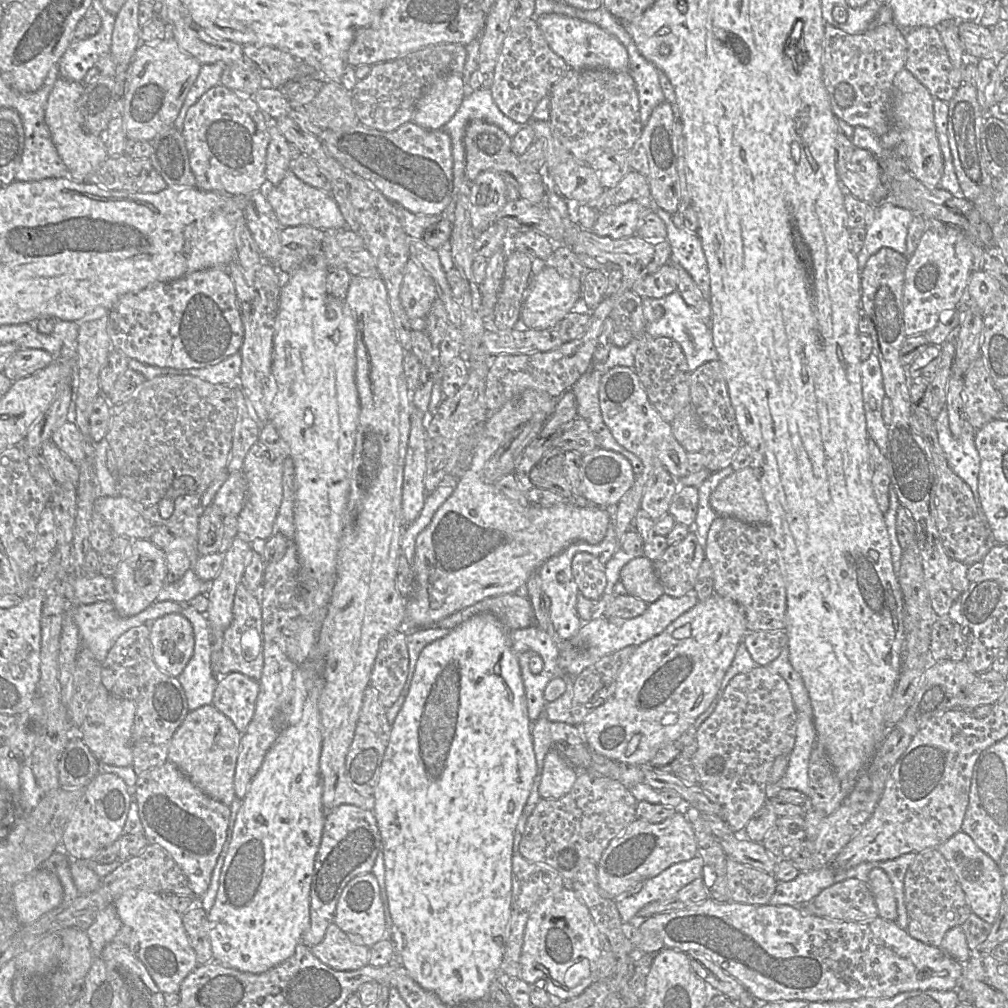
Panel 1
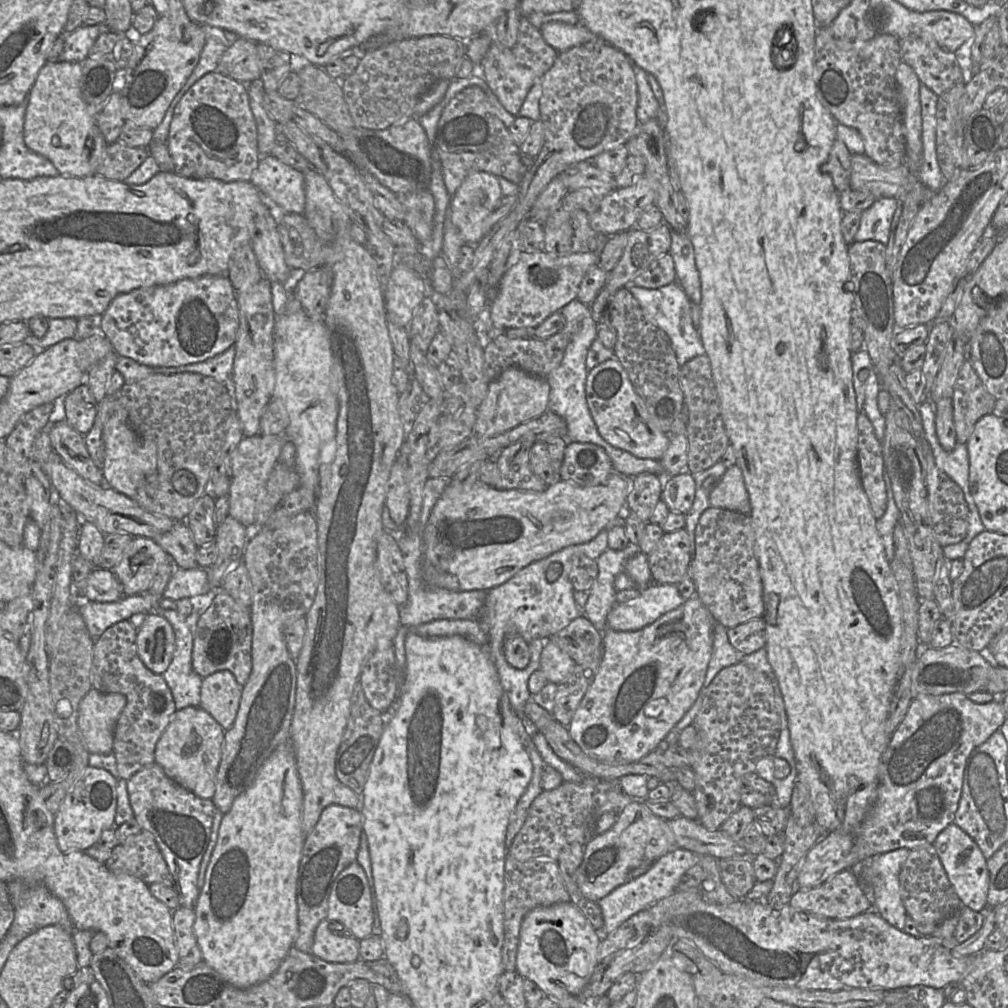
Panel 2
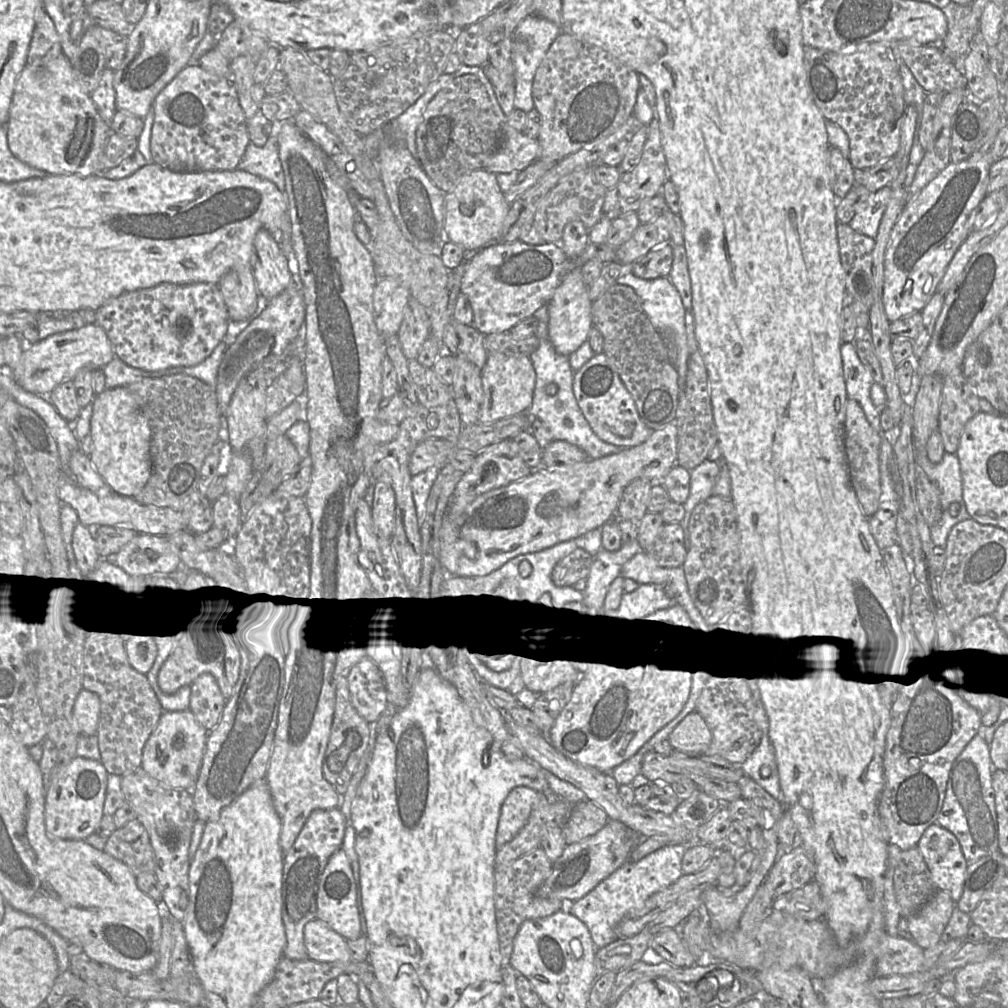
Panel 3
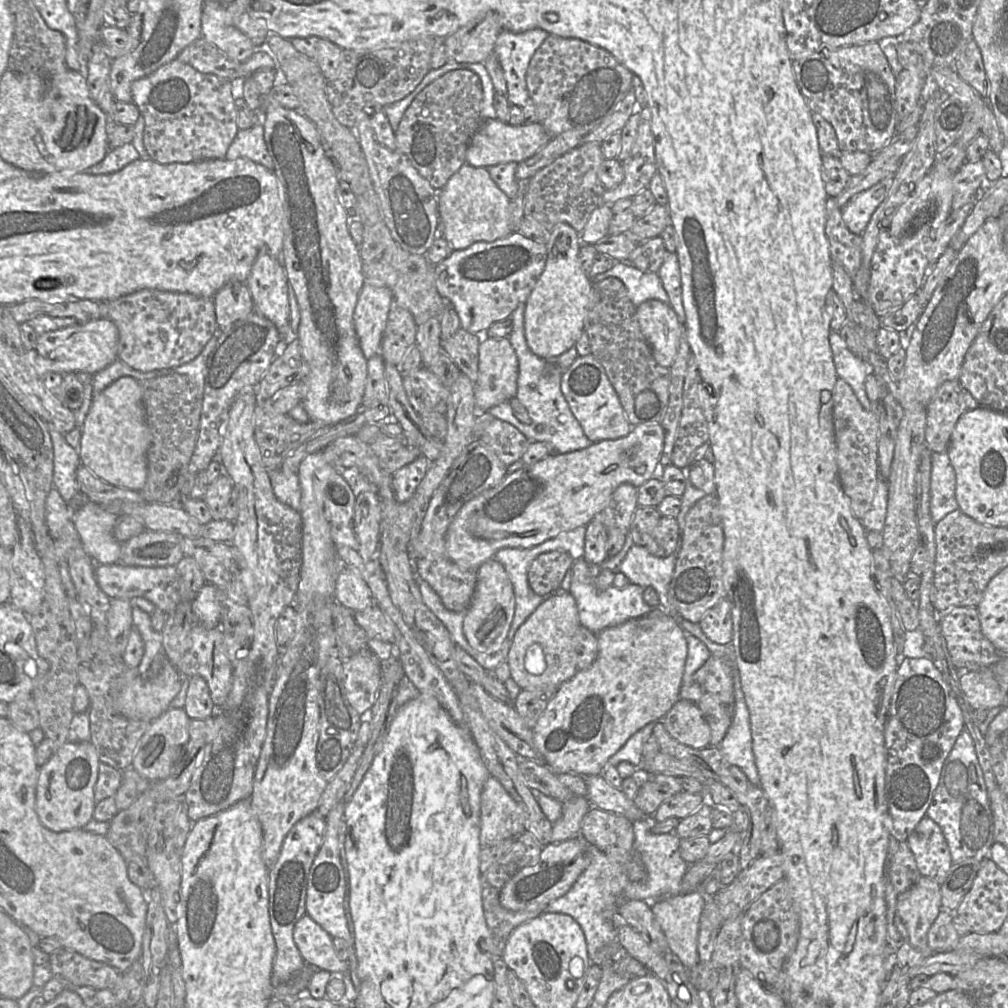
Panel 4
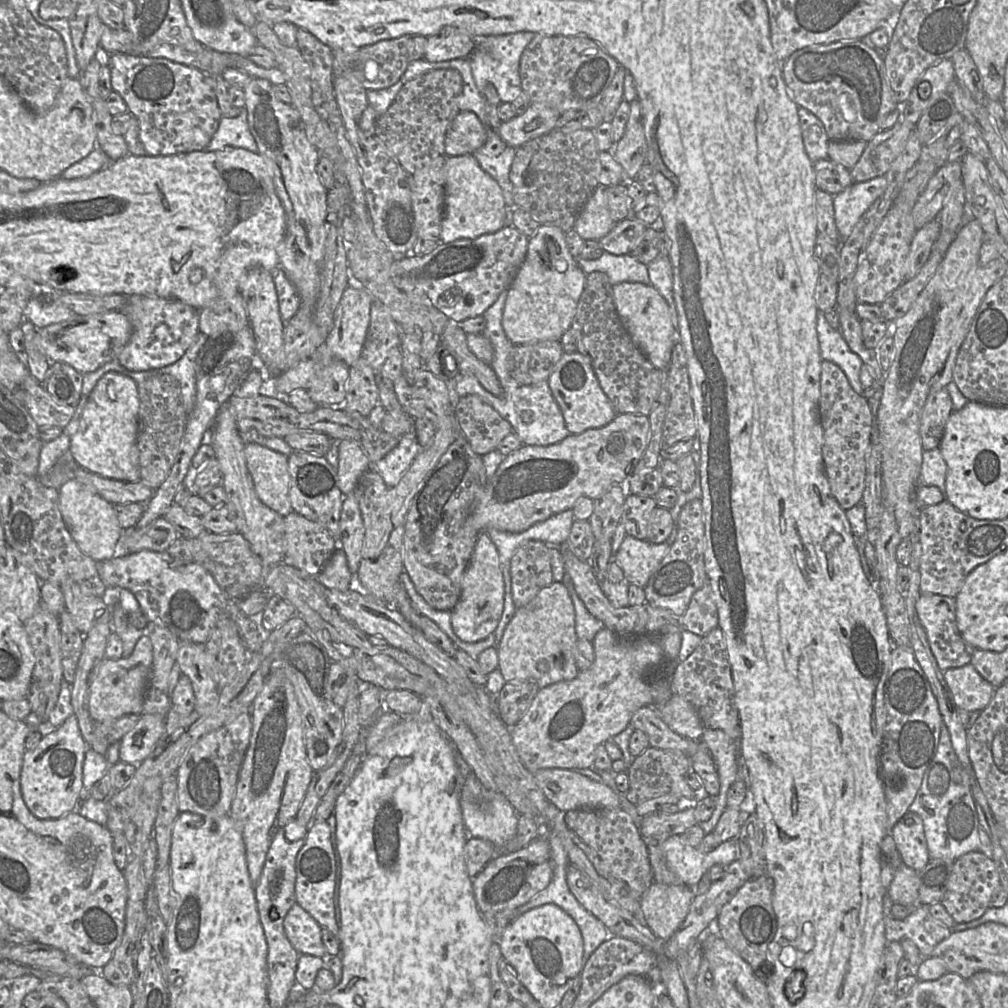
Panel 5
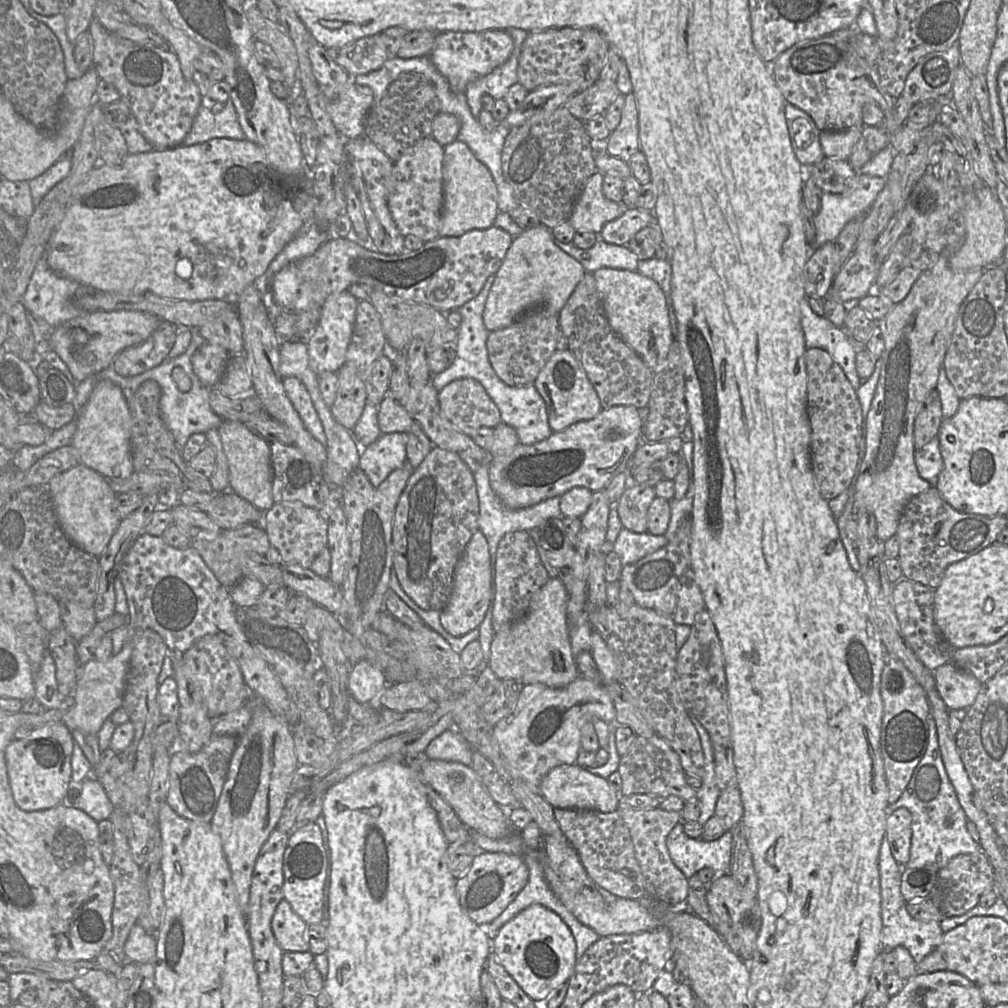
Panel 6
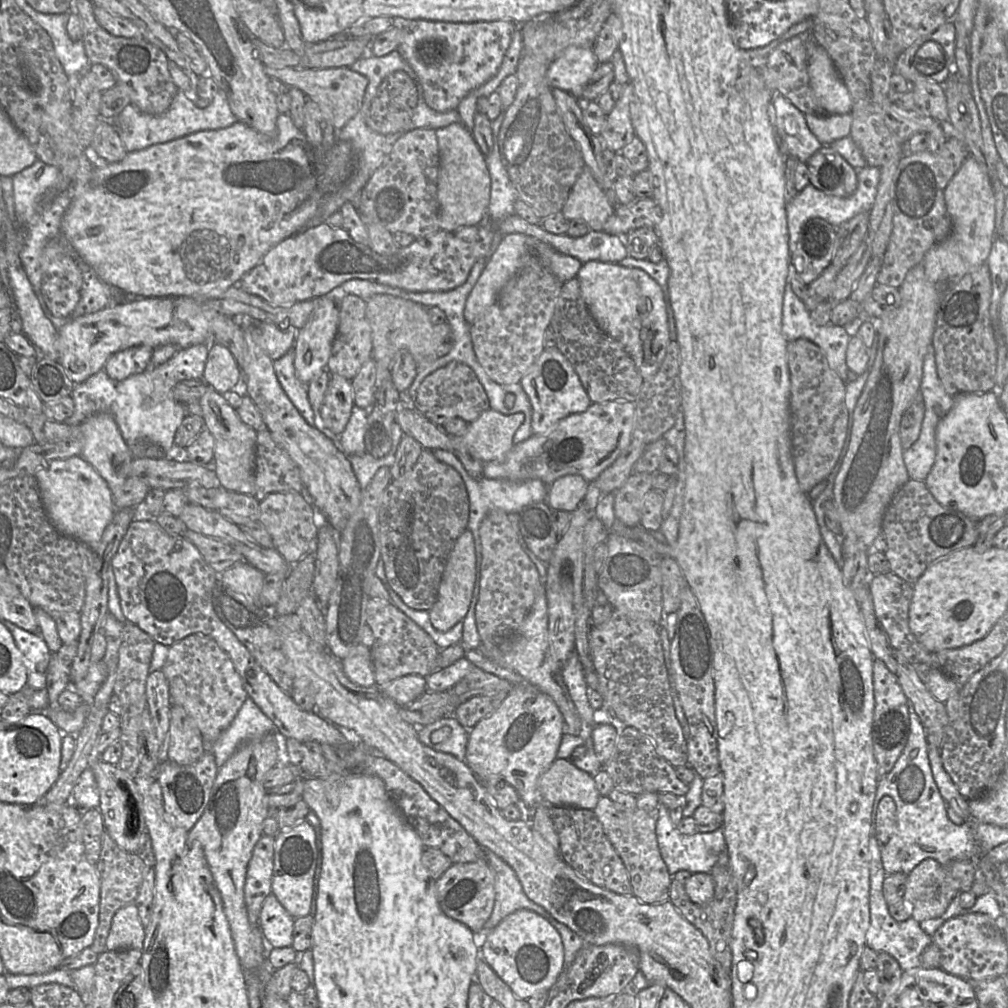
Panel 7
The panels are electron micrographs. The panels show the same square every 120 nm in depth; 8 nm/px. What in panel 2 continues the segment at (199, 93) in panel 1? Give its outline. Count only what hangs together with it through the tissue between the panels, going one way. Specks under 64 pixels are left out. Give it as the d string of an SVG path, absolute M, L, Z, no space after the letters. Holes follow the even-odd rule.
M208 35L197 66L171 104L178 104L189 88L204 75L217 71L219 61L225 49L225 45L219 39Z

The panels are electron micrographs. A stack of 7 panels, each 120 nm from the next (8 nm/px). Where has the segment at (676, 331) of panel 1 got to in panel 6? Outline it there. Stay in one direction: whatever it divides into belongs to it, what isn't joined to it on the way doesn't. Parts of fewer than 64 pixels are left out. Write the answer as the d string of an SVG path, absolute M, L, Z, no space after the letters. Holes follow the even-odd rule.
M600 237L589 249L580 249L574 243L565 244L557 239L555 243L581 263L586 272L593 274L600 268L637 271L639 259L627 245L610 244Z

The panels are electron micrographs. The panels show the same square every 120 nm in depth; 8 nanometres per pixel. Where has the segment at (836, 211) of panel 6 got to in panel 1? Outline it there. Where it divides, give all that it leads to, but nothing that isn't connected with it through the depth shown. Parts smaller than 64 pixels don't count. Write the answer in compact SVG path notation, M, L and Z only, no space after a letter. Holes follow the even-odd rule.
M891 204L875 208L873 221L866 228L866 239L857 255L859 268L862 270L868 259L883 247L891 248L904 255L908 227L914 213Z

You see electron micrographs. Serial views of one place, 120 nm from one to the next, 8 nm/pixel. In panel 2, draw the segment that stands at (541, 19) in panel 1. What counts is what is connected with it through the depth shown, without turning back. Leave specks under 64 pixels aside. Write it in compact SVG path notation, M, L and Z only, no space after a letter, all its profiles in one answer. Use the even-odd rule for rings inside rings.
M548 22L540 28L540 31L545 42L558 53L599 39L582 24L569 25L561 22Z

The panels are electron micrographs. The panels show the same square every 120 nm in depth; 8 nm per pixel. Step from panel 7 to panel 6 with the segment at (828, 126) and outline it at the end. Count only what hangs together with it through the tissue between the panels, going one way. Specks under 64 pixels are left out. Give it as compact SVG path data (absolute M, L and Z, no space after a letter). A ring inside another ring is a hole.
M853 127L844 131L822 131L820 143L826 157L849 160L861 137L861 128Z

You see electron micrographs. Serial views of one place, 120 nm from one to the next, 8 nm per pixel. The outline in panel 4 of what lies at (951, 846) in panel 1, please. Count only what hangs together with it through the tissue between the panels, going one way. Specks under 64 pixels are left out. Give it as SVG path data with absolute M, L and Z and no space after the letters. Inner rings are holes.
M927 815L907 837L921 875L941 885L953 864L941 828Z

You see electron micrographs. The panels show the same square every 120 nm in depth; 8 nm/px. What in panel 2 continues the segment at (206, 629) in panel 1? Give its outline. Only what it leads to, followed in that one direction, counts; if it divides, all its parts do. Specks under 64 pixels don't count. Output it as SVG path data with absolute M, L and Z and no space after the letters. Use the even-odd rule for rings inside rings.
M157 609L152 612L164 617L175 634L173 658L162 676L172 692L176 709L199 707L203 678L192 668L192 630L176 610Z

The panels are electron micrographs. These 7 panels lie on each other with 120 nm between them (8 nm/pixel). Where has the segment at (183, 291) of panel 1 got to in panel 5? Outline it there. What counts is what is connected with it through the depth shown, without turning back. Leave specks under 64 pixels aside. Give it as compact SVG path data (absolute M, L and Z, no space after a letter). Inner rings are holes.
M128 296L123 311L132 325L129 342L117 361L129 371L158 370L178 361L199 334L199 310L177 300L152 296Z

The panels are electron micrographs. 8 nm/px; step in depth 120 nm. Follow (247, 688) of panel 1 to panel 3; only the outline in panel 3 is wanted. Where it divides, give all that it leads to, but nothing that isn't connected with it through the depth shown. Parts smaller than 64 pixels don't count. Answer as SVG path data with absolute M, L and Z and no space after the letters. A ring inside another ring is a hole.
M205 672L191 683L189 709L196 720L212 730L219 723L227 698L222 694L214 675Z

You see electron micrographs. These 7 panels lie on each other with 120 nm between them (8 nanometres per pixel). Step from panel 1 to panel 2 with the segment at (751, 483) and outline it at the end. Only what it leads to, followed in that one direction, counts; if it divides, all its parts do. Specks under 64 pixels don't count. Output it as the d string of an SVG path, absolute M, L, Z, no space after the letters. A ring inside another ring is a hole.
M737 465L727 468L709 495L710 506L749 515L751 504L743 473Z

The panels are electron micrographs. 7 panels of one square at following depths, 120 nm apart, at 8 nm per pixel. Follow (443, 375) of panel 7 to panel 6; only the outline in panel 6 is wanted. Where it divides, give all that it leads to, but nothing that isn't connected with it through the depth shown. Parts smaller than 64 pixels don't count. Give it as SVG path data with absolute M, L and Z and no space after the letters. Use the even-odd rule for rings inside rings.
M473 378L450 382L438 391L438 400L444 417L470 437L481 428L494 428L502 422L498 407Z

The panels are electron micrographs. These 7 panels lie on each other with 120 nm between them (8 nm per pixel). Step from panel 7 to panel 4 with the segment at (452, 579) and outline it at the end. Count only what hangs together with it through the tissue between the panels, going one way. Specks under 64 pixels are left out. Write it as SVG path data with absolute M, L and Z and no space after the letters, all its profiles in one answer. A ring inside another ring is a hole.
M494 558L480 565L476 574L476 587L470 605L466 609L463 632L475 650L494 654L501 649L514 617L515 594L513 585L503 565Z

